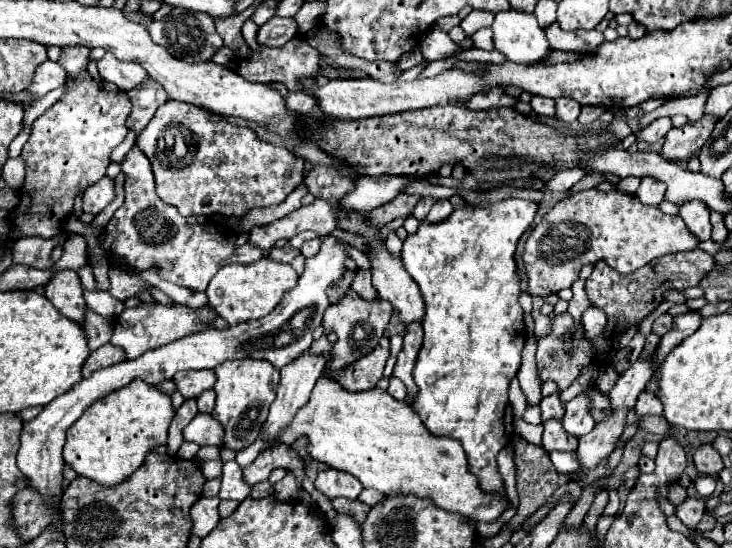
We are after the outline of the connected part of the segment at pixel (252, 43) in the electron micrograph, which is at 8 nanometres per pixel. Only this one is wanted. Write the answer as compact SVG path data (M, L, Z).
M251 18L246 20L246 22L243 24L241 28L241 33L243 38L245 39L250 49L254 52L258 48L258 44L256 43L256 39L255 39L258 28L259 27L251 20Z

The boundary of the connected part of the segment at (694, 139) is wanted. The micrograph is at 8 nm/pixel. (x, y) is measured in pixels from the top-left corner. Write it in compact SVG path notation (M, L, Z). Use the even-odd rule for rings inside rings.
M703 116L697 122L687 122L683 128L671 128L665 136L661 156L665 160L685 160L693 156L707 140L715 126L715 118Z

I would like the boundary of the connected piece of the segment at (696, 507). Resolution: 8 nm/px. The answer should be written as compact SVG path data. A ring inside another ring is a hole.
M687 498L681 506L677 506L677 518L691 530L697 528L701 516L705 510L705 502L697 500L697 498Z

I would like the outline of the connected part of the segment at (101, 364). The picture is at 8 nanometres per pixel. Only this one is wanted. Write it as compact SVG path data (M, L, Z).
M105 344L101 348L97 348L95 352L89 354L89 358L83 364L83 378L91 376L95 370L105 368L105 366L113 366L117 362L123 362L125 354L123 348L115 348L113 344Z

